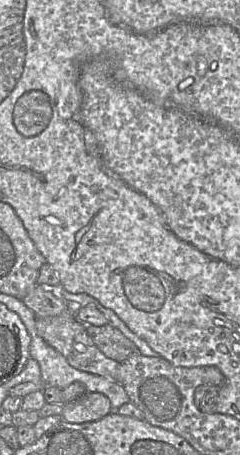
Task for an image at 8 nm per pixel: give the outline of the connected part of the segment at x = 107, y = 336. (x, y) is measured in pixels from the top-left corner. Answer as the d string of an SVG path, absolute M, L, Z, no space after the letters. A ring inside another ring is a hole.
M110 324L103 326L86 325L86 332L106 357L119 363L133 355L140 354L137 346L119 329Z

